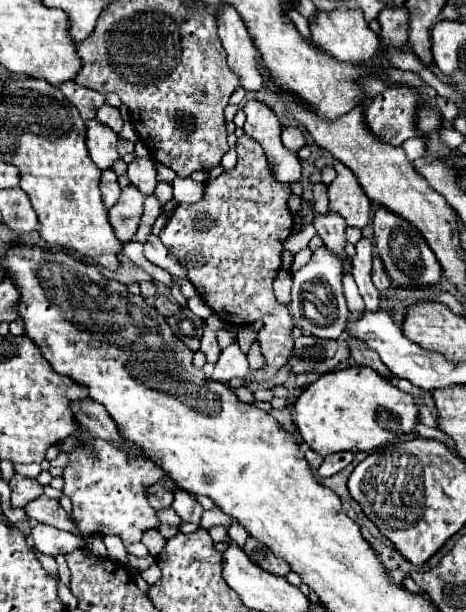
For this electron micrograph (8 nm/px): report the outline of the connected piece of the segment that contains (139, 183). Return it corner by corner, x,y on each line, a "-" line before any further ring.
145,155
145,157
137,157
133,159
129,165
127,165
127,175
129,175
129,181
139,189
143,191
145,195
151,195
155,191
155,185
157,185
157,169
155,169
155,159

